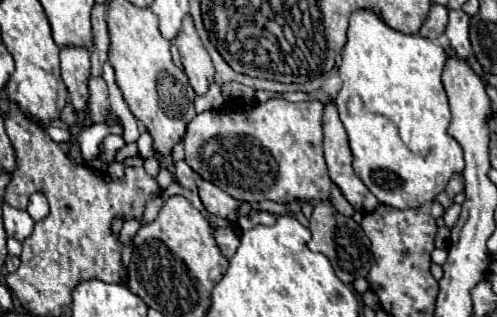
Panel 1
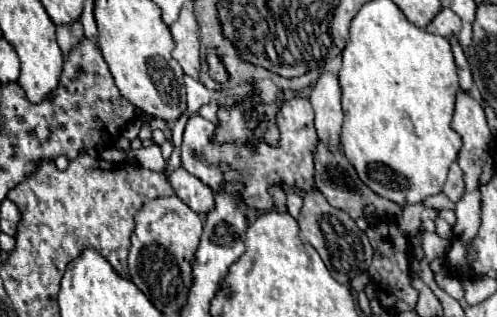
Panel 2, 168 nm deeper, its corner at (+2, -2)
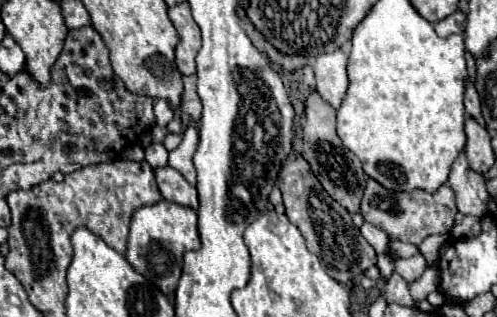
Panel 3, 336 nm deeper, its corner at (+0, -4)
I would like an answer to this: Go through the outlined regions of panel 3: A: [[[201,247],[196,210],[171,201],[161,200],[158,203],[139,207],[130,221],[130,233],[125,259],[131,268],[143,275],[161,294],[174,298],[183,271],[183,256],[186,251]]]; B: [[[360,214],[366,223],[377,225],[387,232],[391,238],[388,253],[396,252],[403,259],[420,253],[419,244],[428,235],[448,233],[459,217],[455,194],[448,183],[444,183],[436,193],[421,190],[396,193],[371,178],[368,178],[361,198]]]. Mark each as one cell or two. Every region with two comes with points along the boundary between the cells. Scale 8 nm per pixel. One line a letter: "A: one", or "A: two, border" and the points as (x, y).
A: one
B: two, border (391, 240), (403, 240), (418, 246)

